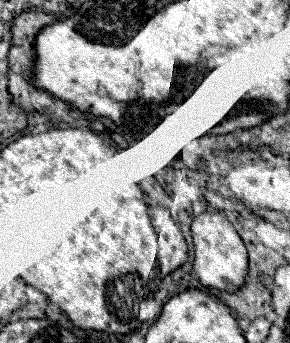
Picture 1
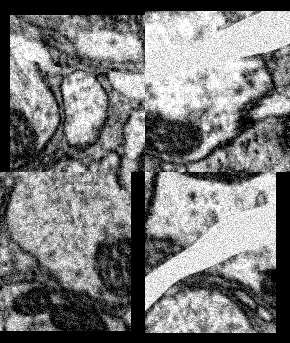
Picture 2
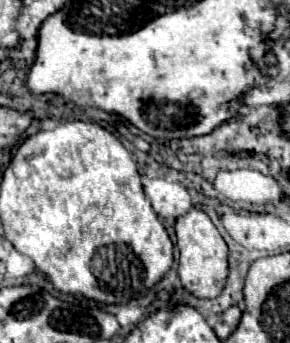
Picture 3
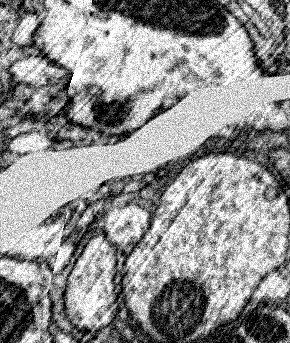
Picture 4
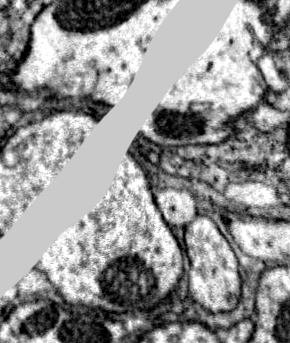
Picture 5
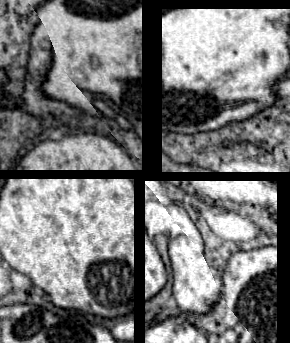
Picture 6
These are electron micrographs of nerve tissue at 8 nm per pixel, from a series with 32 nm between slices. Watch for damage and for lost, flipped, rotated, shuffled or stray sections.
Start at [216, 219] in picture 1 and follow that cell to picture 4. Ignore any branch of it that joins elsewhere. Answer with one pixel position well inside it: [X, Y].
[90, 301]

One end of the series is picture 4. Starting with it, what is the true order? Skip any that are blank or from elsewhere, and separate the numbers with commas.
4, 5, 3, 2, 6, 1

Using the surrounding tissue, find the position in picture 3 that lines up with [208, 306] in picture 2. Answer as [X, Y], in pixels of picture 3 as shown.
[87, 140]

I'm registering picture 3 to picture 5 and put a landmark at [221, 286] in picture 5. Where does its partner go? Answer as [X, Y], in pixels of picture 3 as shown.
[210, 275]

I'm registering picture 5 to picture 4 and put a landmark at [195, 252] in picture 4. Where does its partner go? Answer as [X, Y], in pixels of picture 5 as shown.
[116, 237]

